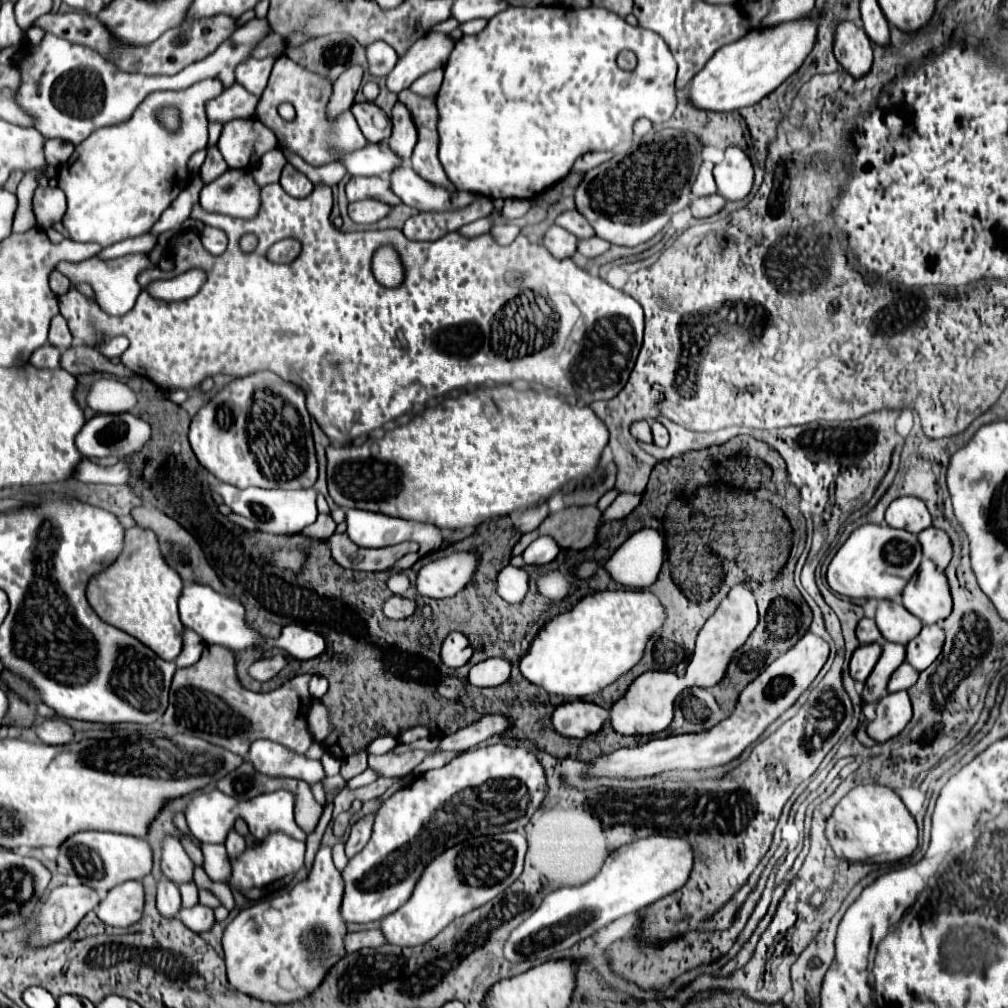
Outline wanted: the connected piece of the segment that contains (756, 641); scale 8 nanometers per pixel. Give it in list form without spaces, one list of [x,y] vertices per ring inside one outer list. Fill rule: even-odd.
[[[783,566],[783,570],[777,574],[777,578],[773,578],[771,582],[759,582],[757,584],[757,604],[759,604],[759,624],[757,628],[753,630],[753,634],[749,636],[747,644],[737,650],[737,654],[733,656],[729,668],[727,668],[727,674],[725,678],[713,686],[713,688],[707,688],[709,692],[709,700],[703,698],[703,706],[707,706],[707,716],[703,716],[705,720],[697,720],[697,722],[691,722],[685,718],[685,710],[683,710],[683,698],[679,698],[679,704],[677,704],[677,710],[675,710],[675,718],[673,722],[669,724],[669,734],[687,734],[687,732],[703,732],[703,730],[709,730],[713,728],[715,724],[719,724],[721,720],[725,720],[735,704],[737,704],[737,698],[739,698],[739,692],[749,684],[753,682],[757,676],[751,676],[751,672],[759,674],[763,672],[779,654],[785,654],[789,648],[795,646],[795,642],[809,630],[809,624],[811,624],[811,610],[807,606],[807,602],[803,600],[801,592],[797,590],[795,582],[793,582],[793,570],[795,566]]]

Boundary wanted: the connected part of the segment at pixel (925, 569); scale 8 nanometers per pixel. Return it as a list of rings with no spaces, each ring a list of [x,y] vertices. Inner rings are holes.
[[[923,560],[917,574],[903,590],[903,606],[921,618],[923,624],[935,624],[951,614],[953,602],[949,592],[949,580],[945,572],[939,572],[935,562]]]

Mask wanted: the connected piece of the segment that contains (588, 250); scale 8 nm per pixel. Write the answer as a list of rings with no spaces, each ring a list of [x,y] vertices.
[[[593,236],[593,238],[589,238],[589,240],[581,240],[581,242],[579,242],[579,252],[581,252],[585,258],[597,258],[597,256],[601,256],[603,252],[607,252],[609,246],[611,246],[611,244],[609,244],[607,240],[601,240],[601,238]]]

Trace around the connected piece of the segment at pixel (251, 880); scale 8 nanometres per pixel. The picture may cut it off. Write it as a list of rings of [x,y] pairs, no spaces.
[[[271,834],[261,844],[257,844],[257,848],[247,848],[235,862],[231,862],[233,876],[227,882],[235,890],[263,888],[283,876],[295,874],[299,868],[303,868],[303,862],[305,862],[305,842],[285,838],[285,834]]]

